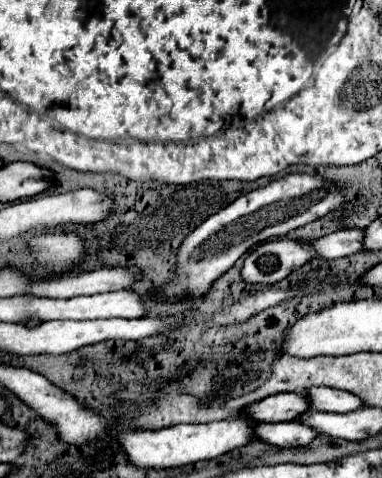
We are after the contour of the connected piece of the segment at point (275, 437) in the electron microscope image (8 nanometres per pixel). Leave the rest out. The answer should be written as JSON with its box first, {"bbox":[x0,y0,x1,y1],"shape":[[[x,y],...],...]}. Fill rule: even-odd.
{"bbox":[258,421,318,447],"shape":[[[300,421],[290,423],[262,423],[258,429],[258,439],[272,443],[276,447],[304,447],[318,435],[316,429],[302,425]]]}

